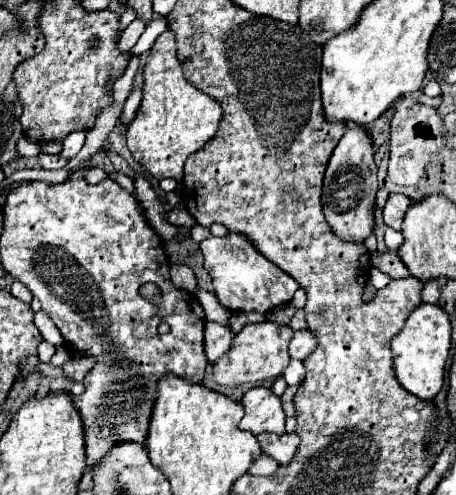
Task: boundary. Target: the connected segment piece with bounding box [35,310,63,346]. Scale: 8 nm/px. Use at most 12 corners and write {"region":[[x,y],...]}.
{"region":[[45,312],[35,314],[43,340],[61,346],[63,336]]}

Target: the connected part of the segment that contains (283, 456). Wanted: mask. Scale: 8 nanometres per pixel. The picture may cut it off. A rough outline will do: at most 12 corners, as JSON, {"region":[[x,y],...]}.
{"region":[[259,434],[263,454],[279,466],[293,460],[299,436]]}

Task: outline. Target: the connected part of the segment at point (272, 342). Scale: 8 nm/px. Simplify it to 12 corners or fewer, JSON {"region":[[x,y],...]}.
{"region":[[245,324],[213,364],[223,386],[277,378],[293,330]]}

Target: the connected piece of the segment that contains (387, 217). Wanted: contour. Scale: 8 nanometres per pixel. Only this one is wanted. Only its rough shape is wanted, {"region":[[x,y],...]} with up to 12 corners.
{"region":[[391,194],[383,220],[399,230],[411,200],[403,194]]}

